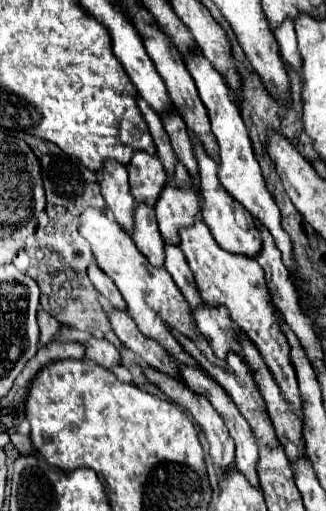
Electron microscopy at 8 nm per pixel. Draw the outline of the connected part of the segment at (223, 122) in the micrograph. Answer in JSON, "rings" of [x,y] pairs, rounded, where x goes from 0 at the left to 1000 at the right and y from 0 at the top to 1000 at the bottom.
{"rings":[[[601,98],[589,106],[564,110],[564,121],[577,129],[577,141],[589,145],[601,172],[607,172],[607,188],[626,200],[638,227],[644,227],[644,243],[650,243],[650,258],[669,274],[669,305],[675,305],[675,325],[669,325],[669,348],[681,356],[681,364],[699,372],[699,380],[712,380],[712,387],[724,387],[724,395],[736,395],[810,446],[822,446],[822,454],[834,458],[853,489],[865,493],[865,509],[883,521],[890,536],[908,544],[908,528],[902,528],[902,489],[896,489],[896,470],[883,466],[877,450],[859,438],[859,411],[840,395],[840,387],[828,384],[804,337],[798,337],[798,321],[773,297],[773,282],[761,270],[761,254],[742,239],[742,227],[706,188],[706,176],[687,160],[687,153],[644,129],[644,121],[632,117],[632,110]]]}

